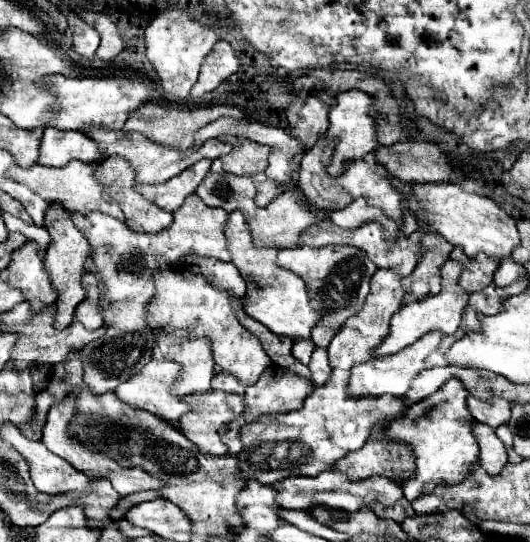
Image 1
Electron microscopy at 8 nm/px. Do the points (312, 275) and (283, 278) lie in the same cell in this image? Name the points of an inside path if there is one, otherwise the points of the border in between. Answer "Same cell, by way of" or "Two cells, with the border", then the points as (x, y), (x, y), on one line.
Two cells, with the border (278, 248), (277, 265), (290, 269), (301, 277), (308, 285), (310, 302), (312, 302), (313, 309), (316, 309), (321, 314)

